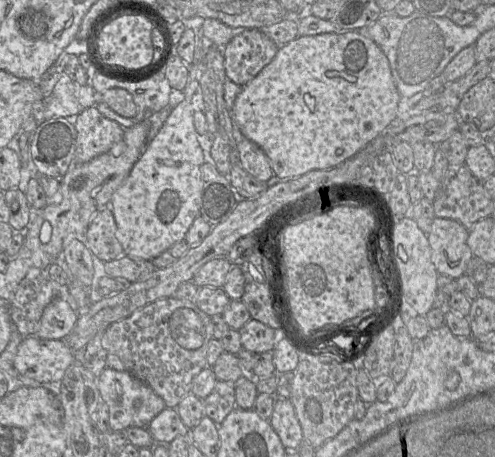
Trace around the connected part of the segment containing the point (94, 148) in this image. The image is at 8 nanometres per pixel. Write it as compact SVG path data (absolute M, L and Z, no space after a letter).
M93 105L75 118L76 152L75 163L86 163L108 152L119 143L125 129L117 122L106 118Z

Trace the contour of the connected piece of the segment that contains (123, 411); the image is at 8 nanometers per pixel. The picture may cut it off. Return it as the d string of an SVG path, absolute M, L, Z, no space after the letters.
M106 367L98 377L101 399L109 409L110 431L119 432L130 427L147 427L166 406L164 400L146 383L131 374Z

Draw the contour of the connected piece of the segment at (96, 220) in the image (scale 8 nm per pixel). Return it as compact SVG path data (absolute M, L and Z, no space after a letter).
M110 206L99 210L91 219L85 233L85 245L95 258L103 262L125 255L117 238L117 226Z

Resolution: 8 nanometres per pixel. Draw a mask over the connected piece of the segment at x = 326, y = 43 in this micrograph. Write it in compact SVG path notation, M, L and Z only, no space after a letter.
M364 30L298 36L283 46L279 46L274 58L256 77L243 86L234 104L234 118L242 134L264 151L270 161L274 176L279 180L285 180L301 176L312 170L337 166L355 156L397 117L400 98L401 95L396 87L387 57L380 47L365 34Z

